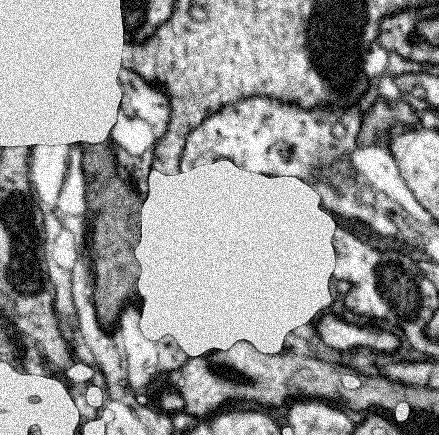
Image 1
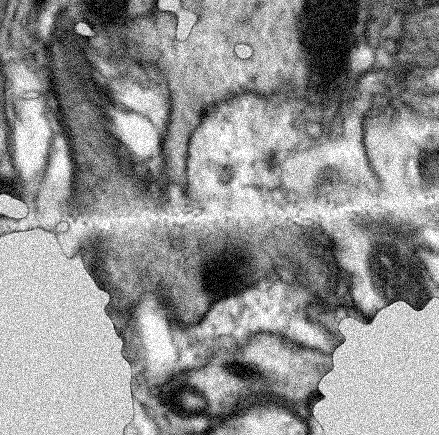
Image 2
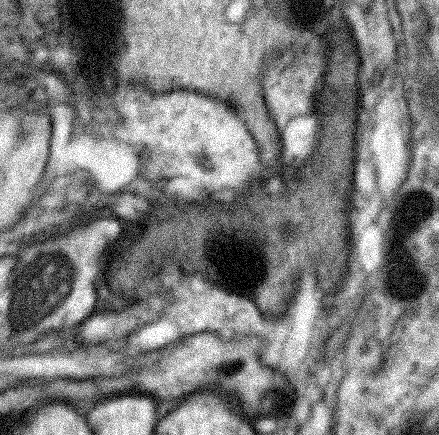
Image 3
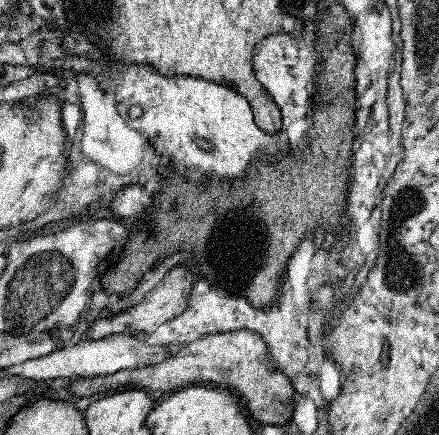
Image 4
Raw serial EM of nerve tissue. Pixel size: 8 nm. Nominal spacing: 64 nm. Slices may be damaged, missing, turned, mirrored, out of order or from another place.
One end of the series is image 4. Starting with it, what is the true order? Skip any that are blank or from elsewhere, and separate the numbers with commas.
4, 3, 2, 1

